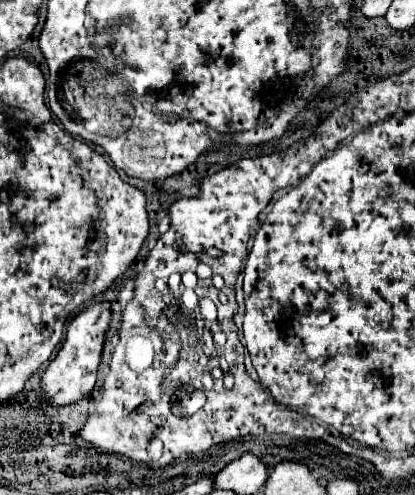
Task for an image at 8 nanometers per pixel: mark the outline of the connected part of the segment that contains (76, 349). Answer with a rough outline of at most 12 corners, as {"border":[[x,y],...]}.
{"border":[[110,303],[70,321],[42,373],[52,407],[90,395],[110,325]]}

